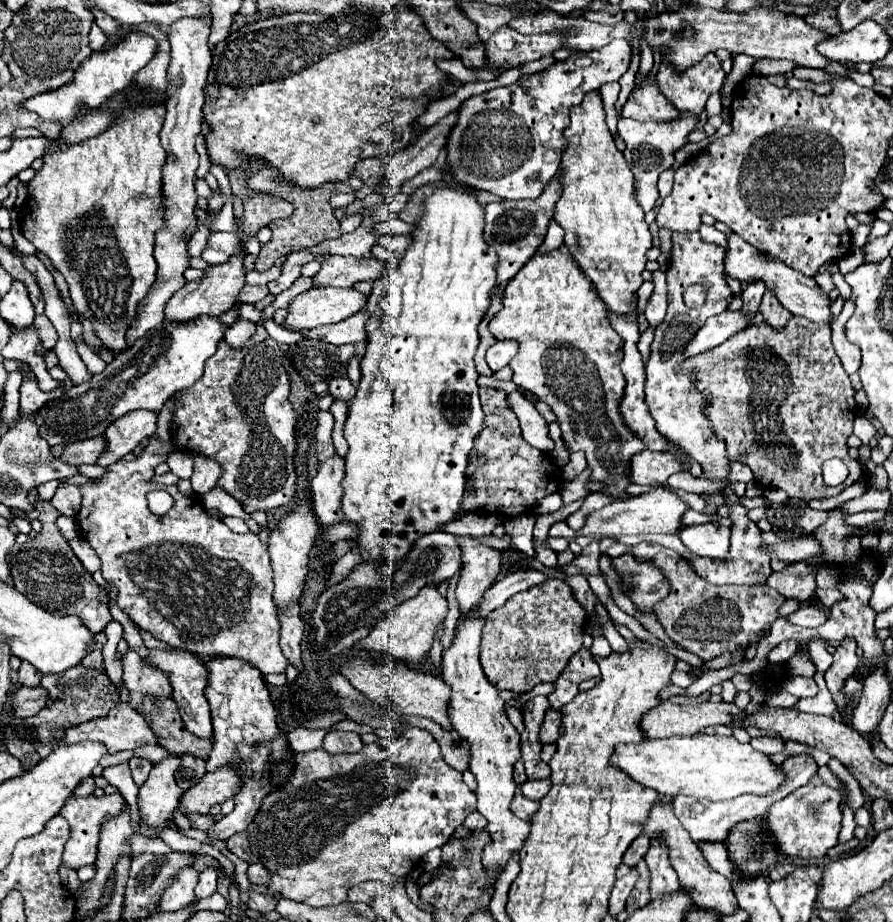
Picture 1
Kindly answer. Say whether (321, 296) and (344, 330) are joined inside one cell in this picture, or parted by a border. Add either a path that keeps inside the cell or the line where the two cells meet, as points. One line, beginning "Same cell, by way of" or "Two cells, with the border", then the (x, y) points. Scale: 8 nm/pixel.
Two cells, with the border (300, 331), (314, 329), (321, 325), (339, 323), (339, 321), (344, 321), (347, 317), (360, 313), (366, 308)

